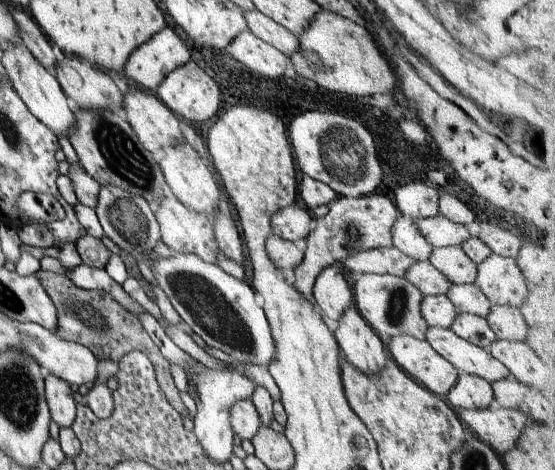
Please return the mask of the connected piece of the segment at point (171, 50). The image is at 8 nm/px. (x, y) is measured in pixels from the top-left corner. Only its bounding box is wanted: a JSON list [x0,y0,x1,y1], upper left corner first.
[121,26,192,92]

